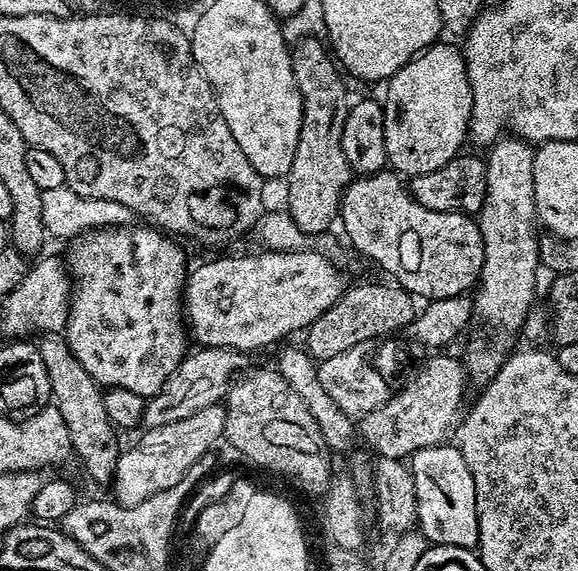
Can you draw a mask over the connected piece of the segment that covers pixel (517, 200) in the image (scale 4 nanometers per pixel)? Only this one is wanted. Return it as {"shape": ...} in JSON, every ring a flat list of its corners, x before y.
{"shape":[[512,134,496,141,488,149,489,156,485,160,487,170,487,194,481,207,476,213,475,219,485,247,485,257,481,267,479,283,475,288,473,299,473,311,476,319,481,319,489,327,489,340,473,340,469,349,463,355,463,363,468,379,477,383,477,386,484,386,495,378,497,371,503,366,507,349,505,343,509,336,522,331,525,326,525,319,529,313,534,311,533,299,537,296,537,272,541,268,539,258,539,224,537,211,535,210,535,174,533,173,533,154,535,148,530,141,520,139]]}

